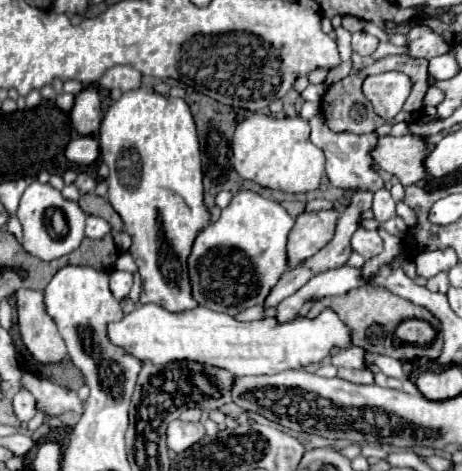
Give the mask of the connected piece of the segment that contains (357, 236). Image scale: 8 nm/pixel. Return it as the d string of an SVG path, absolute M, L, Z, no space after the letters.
M359 228L351 238L351 250L359 252L365 260L377 256L383 250L383 240L379 238L377 230L363 230Z

